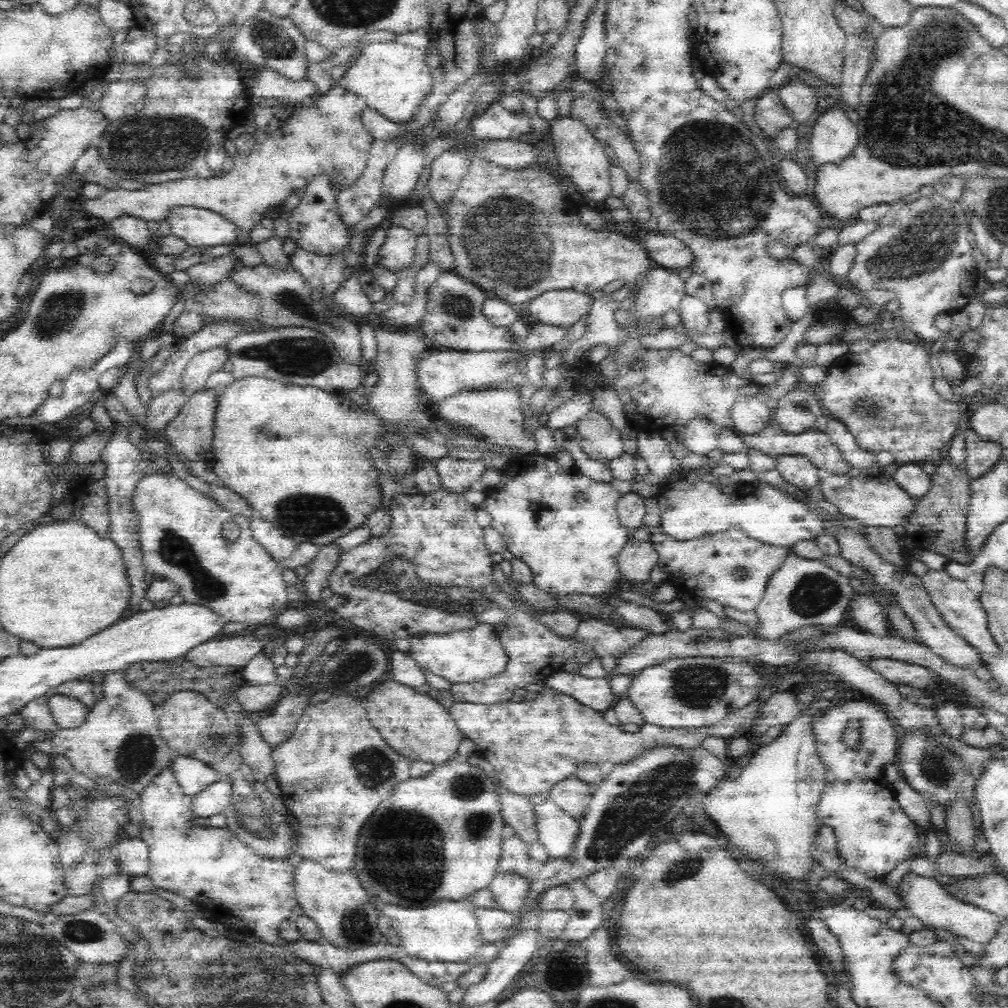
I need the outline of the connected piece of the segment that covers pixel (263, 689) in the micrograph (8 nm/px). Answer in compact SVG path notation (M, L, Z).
M272 682L272 684L260 684L258 686L245 684L235 692L235 699L242 706L244 715L257 717L259 711L282 698L286 686Z

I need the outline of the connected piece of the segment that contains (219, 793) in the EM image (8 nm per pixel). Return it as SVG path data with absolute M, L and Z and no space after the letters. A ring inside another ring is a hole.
M230 778L221 779L204 787L196 796L191 797L191 807L194 817L210 818L214 814L225 812L230 804L232 785Z

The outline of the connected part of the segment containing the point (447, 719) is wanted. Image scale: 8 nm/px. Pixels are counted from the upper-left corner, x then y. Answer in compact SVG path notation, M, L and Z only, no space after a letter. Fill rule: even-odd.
M391 679L372 687L364 698L364 705L371 724L380 732L382 739L392 750L411 761L428 762L434 766L445 763L454 758L465 738L448 712L448 707L428 692L419 693Z

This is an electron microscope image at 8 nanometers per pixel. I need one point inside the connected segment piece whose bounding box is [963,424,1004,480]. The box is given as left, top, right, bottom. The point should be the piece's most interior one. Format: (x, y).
(981, 456)

